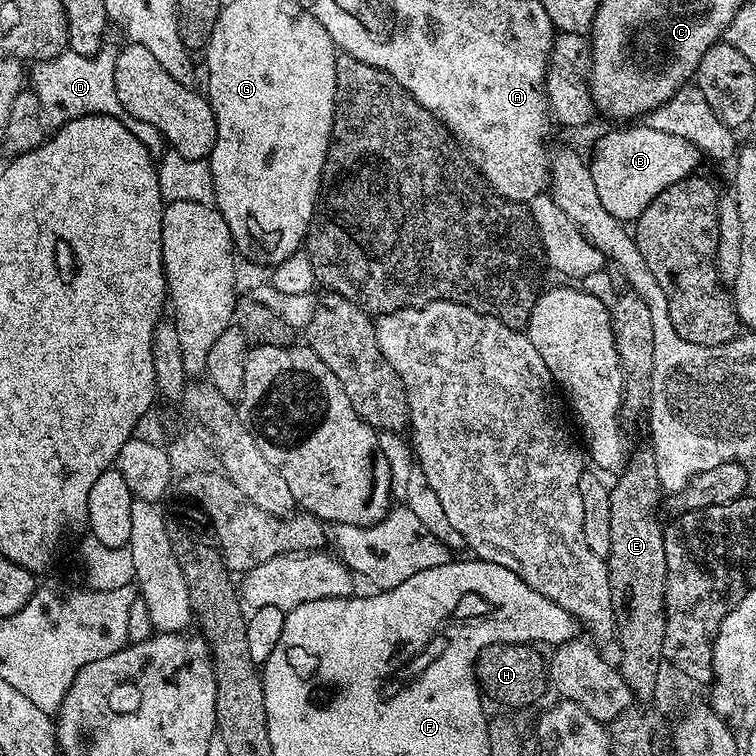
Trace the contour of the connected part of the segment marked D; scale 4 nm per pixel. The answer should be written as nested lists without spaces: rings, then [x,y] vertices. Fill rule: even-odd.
[[[111,47],[101,48],[97,56],[83,56],[66,51],[52,60],[41,60],[30,72],[30,90],[38,98],[42,115],[49,125],[59,126],[79,116],[125,115],[114,88],[117,53]]]

